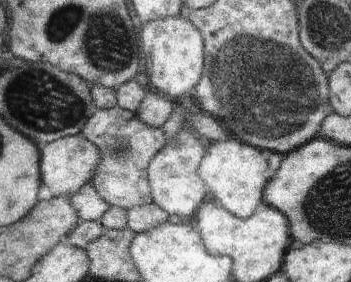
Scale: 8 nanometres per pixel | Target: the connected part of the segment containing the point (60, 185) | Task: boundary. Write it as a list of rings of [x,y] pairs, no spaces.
[[[81,135],[61,138],[42,146],[41,149],[43,184],[46,184],[56,197],[78,194],[82,188],[92,183],[98,168],[100,168],[100,162],[102,162],[102,154],[100,154],[98,145]]]

